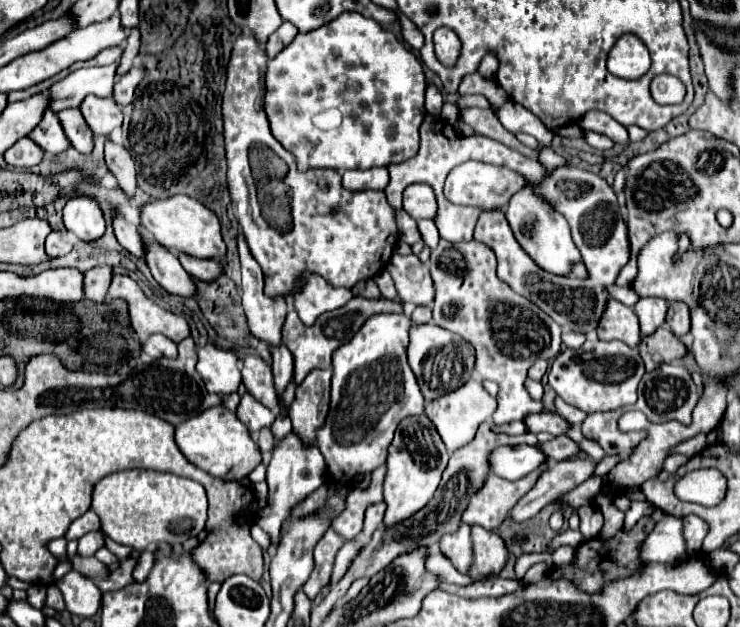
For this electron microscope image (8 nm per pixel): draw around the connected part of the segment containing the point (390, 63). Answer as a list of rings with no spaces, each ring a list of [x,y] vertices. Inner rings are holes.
[[[342,13],[342,17],[336,17],[334,21],[330,21],[330,25],[322,25],[322,29],[298,33],[288,47],[284,47],[274,59],[268,61],[264,109],[274,137],[296,157],[300,171],[306,171],[310,167],[340,167],[338,171],[364,170],[380,165],[386,167],[406,161],[418,153],[418,129],[426,113],[424,87],[426,81],[422,63],[390,31],[382,29],[380,23],[362,17],[360,13]],[[330,107],[340,109],[344,117],[342,125],[332,131],[316,129],[312,117]]]

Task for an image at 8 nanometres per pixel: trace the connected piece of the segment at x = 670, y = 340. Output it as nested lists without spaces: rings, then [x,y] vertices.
[[[666,327],[656,329],[652,335],[642,337],[638,343],[640,357],[648,369],[654,369],[658,361],[662,363],[672,363],[676,359],[682,359],[682,355],[688,351],[688,347]]]

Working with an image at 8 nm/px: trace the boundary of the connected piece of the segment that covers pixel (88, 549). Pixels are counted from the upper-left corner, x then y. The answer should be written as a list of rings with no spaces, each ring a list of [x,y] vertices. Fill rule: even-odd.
[[[102,530],[87,533],[78,540],[78,554],[94,556],[98,549],[104,547],[104,533]]]

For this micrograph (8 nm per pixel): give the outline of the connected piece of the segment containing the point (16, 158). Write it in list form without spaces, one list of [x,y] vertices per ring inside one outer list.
[[[28,137],[18,139],[4,153],[4,159],[6,159],[8,165],[12,165],[12,167],[24,167],[24,169],[38,165],[42,161],[42,157],[44,157],[44,151],[34,141],[30,141]]]

